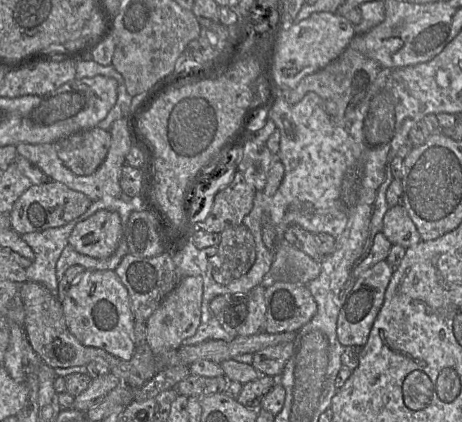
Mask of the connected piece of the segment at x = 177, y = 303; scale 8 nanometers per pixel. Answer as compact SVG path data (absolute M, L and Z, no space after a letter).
M185 277L149 317L146 322L146 342L154 355L163 355L166 352L178 349L185 339L192 337L196 333L201 320L202 295L202 277Z

